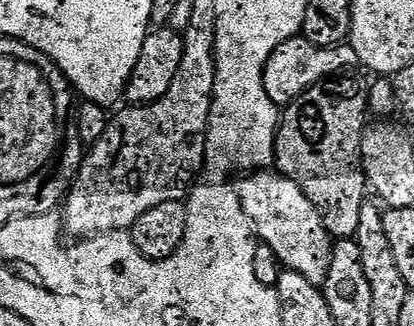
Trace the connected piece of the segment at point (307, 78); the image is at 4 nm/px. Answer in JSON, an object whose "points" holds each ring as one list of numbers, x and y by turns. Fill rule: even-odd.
{"points":[[300,34,281,42,281,46,277,46,273,54,269,54,263,67,265,94,269,94,269,98,276,106,286,106,301,95,306,88,312,88,314,84,319,84,322,80,350,73,347,72,350,68,358,69,359,67,357,50,353,50,351,43,337,46,313,46,313,42,309,42]]}

